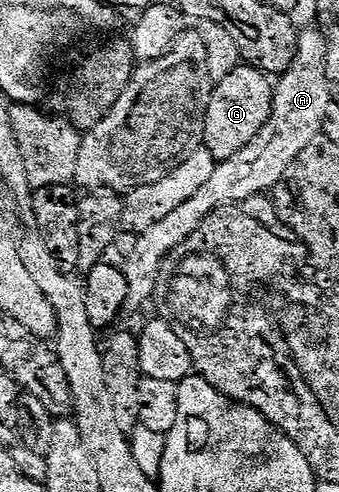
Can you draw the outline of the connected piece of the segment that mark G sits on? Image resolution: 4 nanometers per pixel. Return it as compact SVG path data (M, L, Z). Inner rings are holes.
M241 67L227 73L222 80L220 77L219 83L214 87L213 97L205 115L203 144L217 162L239 154L243 146L250 144L259 134L259 130L263 130L273 109L275 88L270 77L257 68Z

